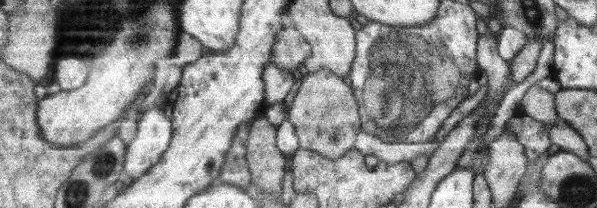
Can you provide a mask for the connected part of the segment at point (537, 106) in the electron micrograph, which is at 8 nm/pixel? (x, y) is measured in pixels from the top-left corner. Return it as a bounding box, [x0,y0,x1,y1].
[521,84,558,129]

